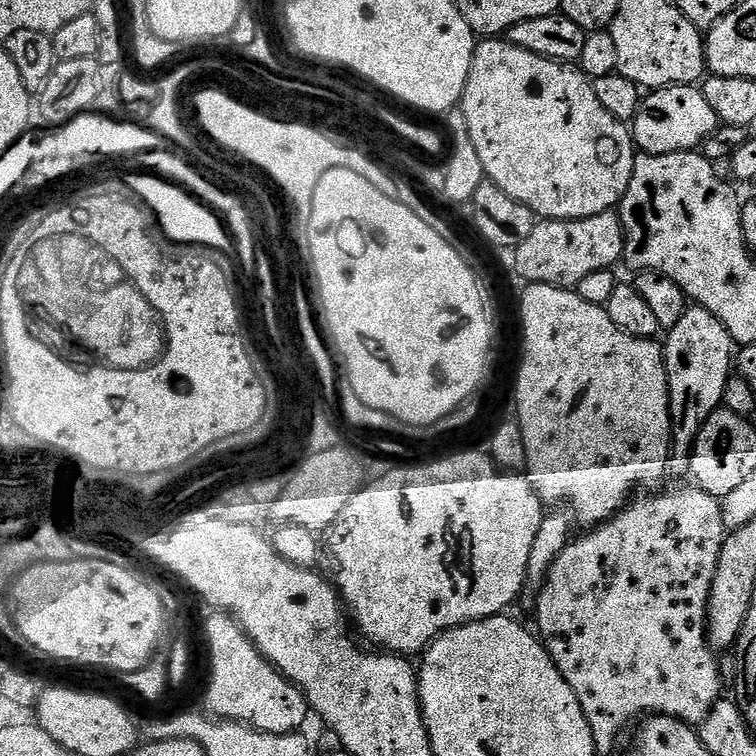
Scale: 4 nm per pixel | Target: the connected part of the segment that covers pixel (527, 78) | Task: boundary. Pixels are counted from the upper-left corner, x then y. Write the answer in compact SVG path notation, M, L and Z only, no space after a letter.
M506 38L481 39L470 66L462 111L485 177L502 186L510 198L530 206L537 217L581 220L611 212L626 194L626 186L630 186L638 149L632 143L629 125L602 107L592 89L592 80L571 63L548 60L514 46Z

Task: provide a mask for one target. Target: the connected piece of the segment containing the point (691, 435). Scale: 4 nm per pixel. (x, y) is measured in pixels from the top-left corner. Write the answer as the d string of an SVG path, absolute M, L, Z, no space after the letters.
M689 306L678 326L667 329L668 341L663 341L664 361L668 375L668 405L672 419L672 450L674 464L687 469L692 459L692 448L696 444L702 426L723 405L724 391L734 372L734 341L710 314L710 310Z

